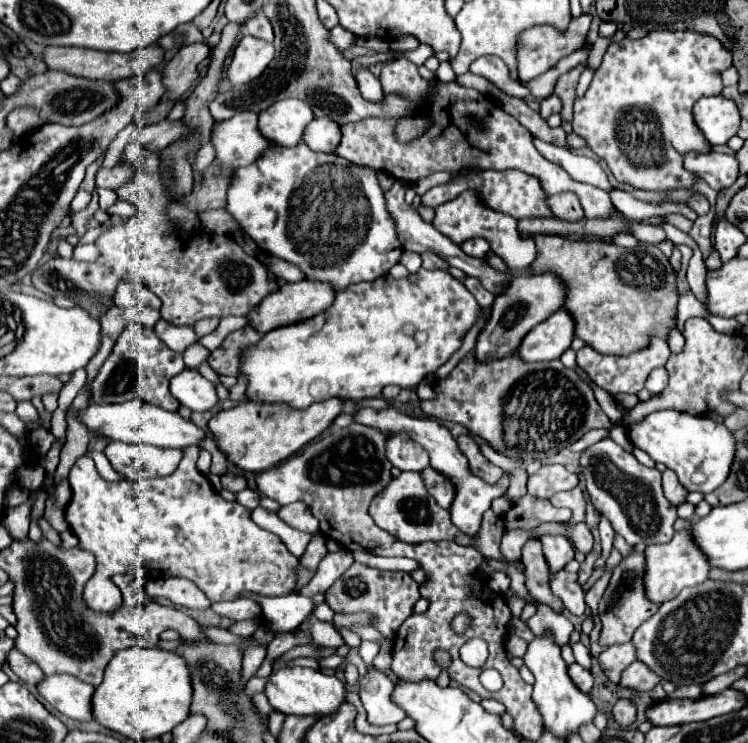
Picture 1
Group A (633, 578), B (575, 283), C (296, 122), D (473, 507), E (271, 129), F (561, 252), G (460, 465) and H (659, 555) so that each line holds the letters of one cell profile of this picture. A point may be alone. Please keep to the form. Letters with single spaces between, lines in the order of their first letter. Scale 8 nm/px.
A
B F
C E
D G
H

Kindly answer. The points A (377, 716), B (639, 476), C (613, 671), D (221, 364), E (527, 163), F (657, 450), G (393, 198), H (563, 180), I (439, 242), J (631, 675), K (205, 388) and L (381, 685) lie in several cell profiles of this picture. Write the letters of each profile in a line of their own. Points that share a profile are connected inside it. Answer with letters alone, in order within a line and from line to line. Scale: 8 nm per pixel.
A L
B
C
D
E H
F
G I
J
K

